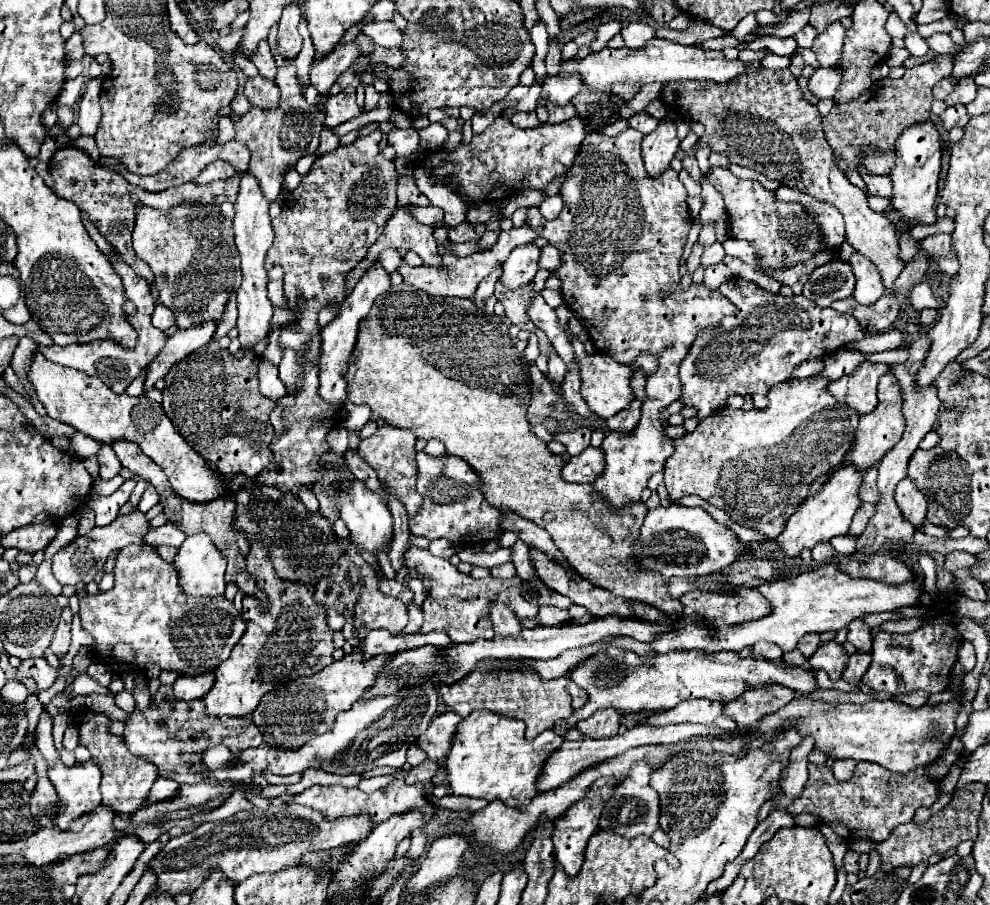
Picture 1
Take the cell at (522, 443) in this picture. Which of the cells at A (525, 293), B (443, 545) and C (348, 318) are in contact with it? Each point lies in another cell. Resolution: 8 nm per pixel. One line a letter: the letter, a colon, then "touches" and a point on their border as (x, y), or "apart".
A: touches (519, 328)
B: apart
C: touches (351, 355)

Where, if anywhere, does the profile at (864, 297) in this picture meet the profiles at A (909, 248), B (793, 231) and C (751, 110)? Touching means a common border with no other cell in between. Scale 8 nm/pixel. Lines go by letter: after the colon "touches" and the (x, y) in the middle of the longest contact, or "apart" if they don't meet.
A: apart
B: apart
C: touches (875, 266)

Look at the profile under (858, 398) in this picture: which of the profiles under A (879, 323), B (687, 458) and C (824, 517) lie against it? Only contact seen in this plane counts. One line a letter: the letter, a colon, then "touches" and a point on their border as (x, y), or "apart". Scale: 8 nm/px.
A: apart
B: touches (841, 400)
C: apart

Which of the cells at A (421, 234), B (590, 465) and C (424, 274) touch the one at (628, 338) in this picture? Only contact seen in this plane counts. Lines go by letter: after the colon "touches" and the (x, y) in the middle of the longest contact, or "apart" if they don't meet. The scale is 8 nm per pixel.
A: apart
B: touches (604, 464)
C: touches (533, 227)

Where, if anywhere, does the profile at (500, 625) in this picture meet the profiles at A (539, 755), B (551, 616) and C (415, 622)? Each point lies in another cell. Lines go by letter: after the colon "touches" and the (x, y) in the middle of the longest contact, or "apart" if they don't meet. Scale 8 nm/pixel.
A: apart
B: touches (519, 622)
C: apart

